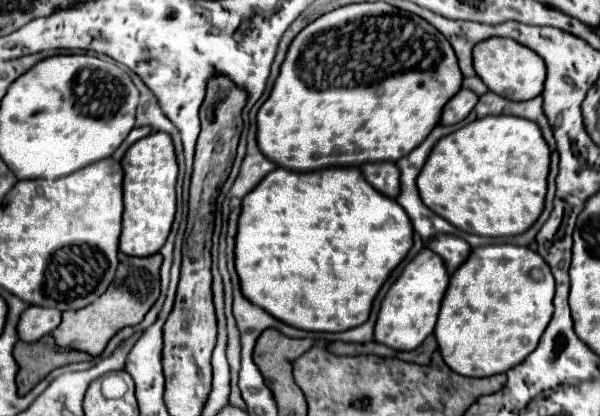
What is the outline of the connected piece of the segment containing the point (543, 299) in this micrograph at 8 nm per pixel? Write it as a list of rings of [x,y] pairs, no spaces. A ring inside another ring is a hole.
[[[486,245],[474,249],[470,259],[452,275],[434,329],[446,365],[454,373],[466,377],[490,377],[506,373],[536,349],[544,329],[552,319],[552,299],[554,277],[550,267],[546,267],[546,261],[536,251],[518,245]]]

